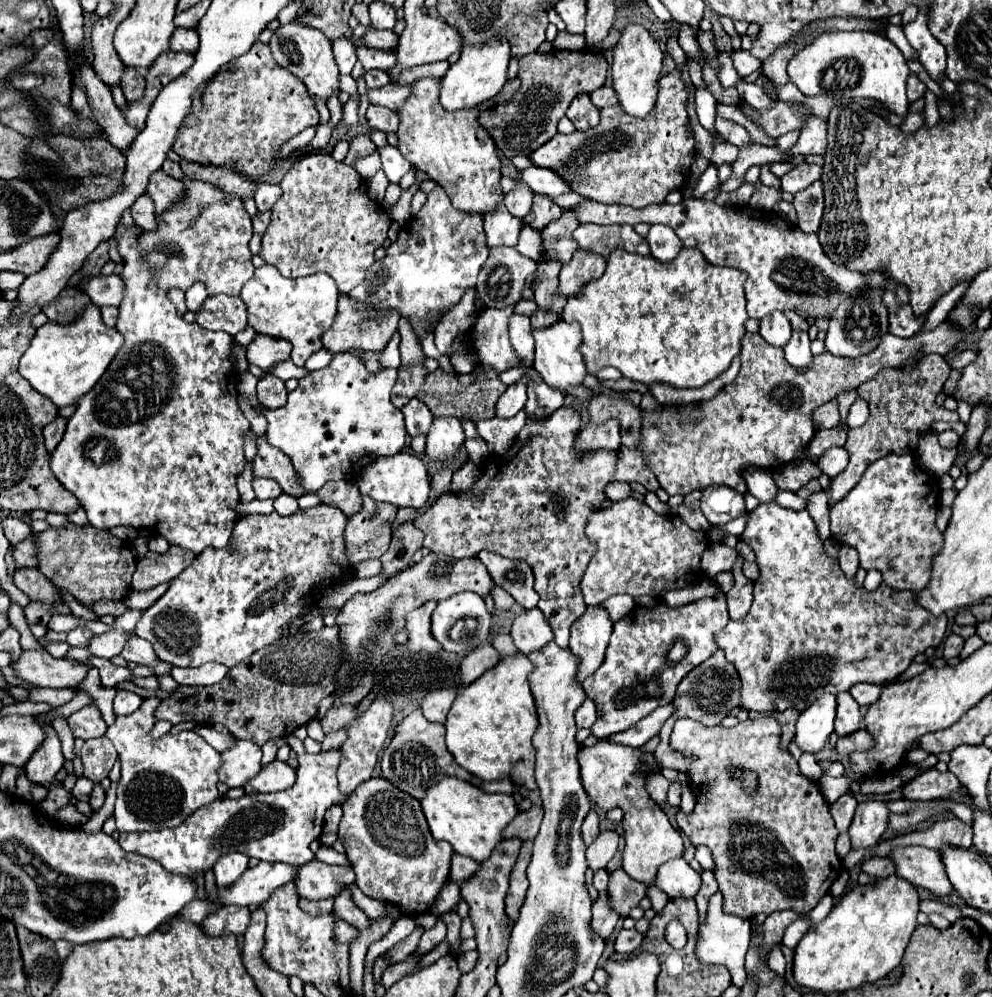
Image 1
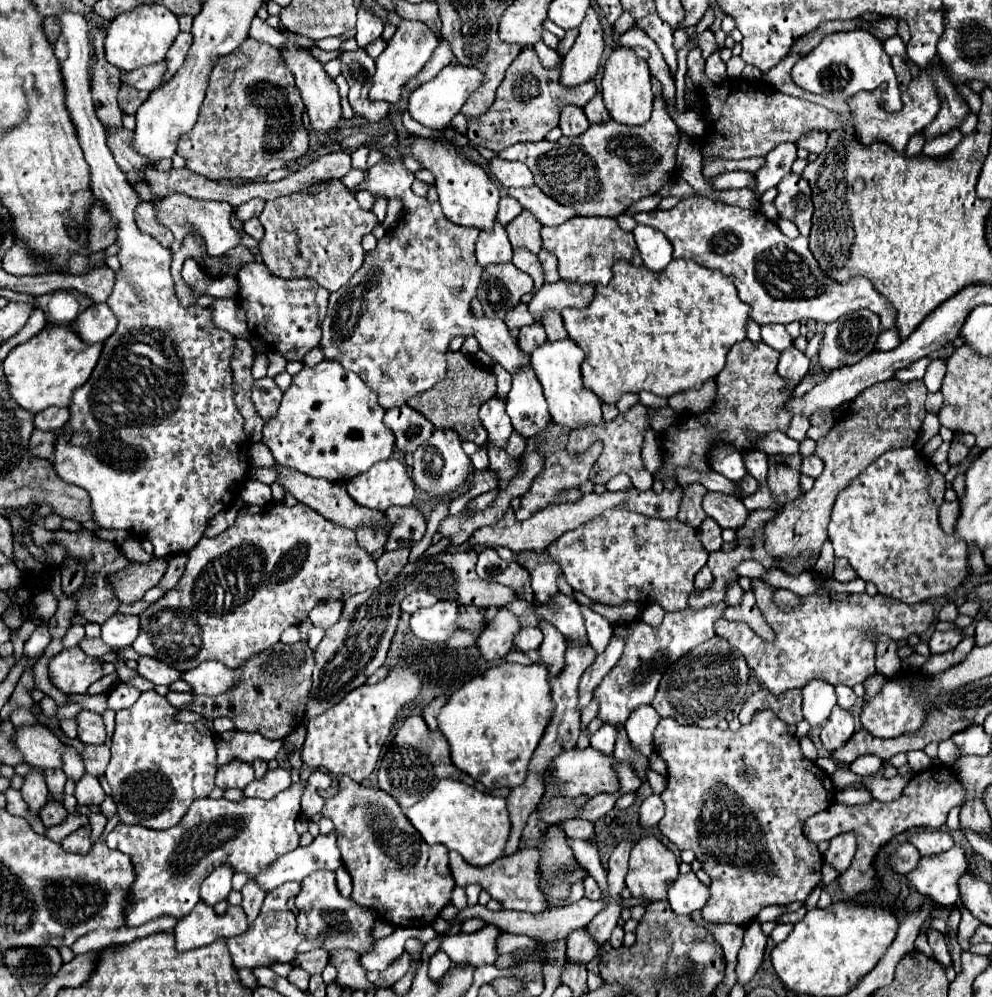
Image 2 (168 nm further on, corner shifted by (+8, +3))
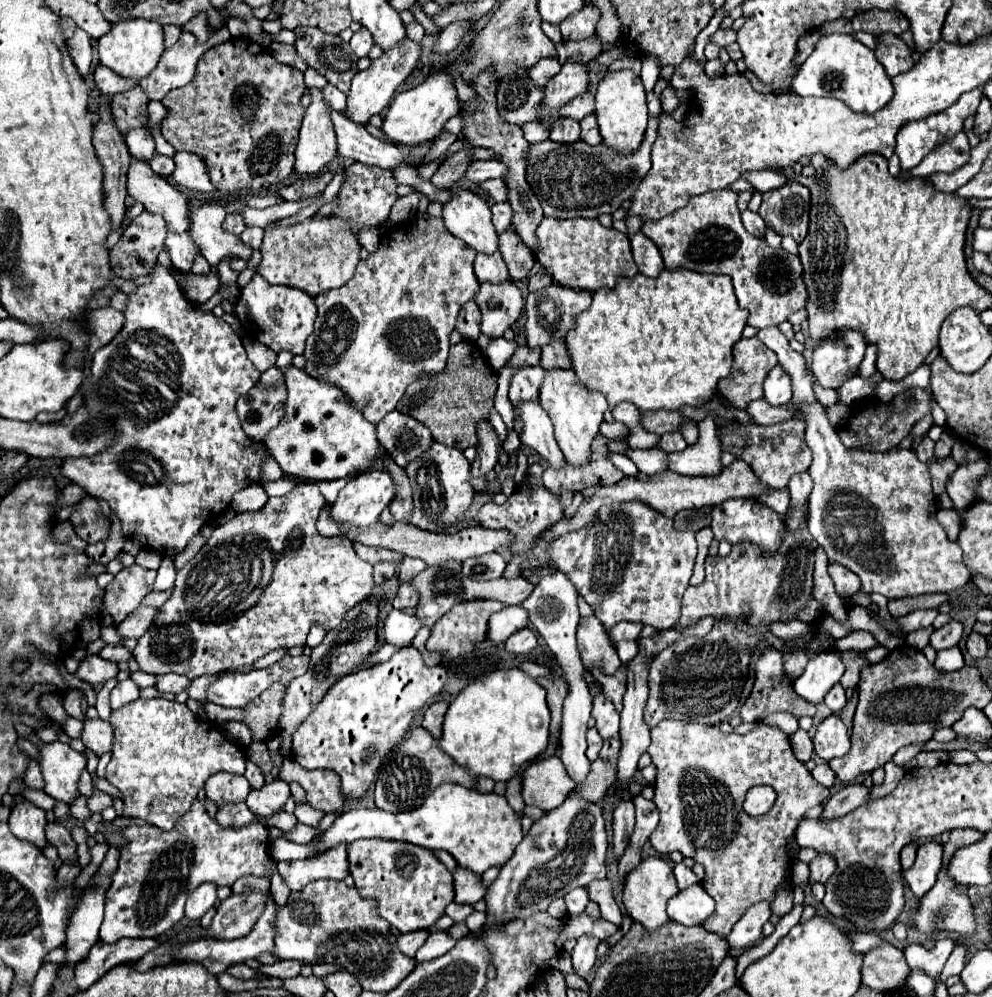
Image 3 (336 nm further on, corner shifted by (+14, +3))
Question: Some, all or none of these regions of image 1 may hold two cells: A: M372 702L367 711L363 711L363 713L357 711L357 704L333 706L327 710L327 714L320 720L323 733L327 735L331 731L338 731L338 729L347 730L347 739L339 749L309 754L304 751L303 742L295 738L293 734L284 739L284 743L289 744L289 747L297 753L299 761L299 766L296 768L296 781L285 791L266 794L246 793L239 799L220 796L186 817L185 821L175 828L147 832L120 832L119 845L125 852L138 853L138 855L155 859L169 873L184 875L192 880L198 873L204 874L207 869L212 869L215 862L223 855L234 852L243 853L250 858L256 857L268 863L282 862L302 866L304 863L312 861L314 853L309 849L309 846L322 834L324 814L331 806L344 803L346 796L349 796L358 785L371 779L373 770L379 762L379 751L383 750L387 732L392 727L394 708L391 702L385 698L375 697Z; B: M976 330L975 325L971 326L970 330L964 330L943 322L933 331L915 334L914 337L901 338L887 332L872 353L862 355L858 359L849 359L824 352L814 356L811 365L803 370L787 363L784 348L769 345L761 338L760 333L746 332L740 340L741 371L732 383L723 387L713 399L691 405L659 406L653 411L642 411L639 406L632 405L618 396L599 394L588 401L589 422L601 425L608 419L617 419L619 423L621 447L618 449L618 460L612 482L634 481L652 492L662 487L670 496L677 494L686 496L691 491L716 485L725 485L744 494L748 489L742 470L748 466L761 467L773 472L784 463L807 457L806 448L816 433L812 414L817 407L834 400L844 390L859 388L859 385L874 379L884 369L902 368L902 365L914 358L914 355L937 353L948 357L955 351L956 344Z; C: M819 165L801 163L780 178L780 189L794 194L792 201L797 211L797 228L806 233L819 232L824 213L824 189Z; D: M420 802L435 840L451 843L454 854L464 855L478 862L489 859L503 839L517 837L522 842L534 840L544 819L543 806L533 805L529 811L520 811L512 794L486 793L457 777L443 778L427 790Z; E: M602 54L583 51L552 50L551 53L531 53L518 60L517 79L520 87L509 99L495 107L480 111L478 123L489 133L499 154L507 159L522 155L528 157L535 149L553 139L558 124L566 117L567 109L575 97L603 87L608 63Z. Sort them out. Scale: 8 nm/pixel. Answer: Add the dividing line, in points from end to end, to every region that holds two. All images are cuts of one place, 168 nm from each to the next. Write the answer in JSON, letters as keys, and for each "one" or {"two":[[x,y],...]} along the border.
{"A":{"two":[[340,748],[336,776],[338,788],[345,796]]},"B":{"two":[[642,411],[639,450],[660,486]]},"C":{"two":[[819,180],[814,180],[808,186],[793,193]]},"D":{"two":[[520,812],[503,829],[501,834],[504,838]]},"E":"one"}

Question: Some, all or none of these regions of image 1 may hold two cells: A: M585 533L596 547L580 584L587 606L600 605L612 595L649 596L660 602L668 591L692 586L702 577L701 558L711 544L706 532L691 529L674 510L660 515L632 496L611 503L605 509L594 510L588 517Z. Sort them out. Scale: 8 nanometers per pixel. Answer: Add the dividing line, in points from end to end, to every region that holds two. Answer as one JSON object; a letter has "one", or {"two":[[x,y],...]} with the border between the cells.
{"A":"one"}

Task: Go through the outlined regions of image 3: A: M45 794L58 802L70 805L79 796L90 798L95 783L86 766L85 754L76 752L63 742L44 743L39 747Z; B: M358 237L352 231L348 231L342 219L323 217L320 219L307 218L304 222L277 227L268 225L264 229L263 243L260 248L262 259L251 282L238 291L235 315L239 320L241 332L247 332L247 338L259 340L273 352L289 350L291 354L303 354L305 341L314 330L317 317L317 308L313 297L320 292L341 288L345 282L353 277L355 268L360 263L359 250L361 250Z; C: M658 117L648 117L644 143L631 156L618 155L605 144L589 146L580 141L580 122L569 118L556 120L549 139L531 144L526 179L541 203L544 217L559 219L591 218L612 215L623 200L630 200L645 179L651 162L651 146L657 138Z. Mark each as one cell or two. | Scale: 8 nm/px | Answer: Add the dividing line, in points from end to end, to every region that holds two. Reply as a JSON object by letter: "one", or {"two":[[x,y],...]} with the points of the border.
{"A":{"two":[[86,769],[80,774],[77,782],[80,794]]},"B":{"two":[[257,273],[262,275],[271,284],[296,287],[306,291],[312,297]]},"C":{"two":[[549,139],[559,143],[579,141]]}}

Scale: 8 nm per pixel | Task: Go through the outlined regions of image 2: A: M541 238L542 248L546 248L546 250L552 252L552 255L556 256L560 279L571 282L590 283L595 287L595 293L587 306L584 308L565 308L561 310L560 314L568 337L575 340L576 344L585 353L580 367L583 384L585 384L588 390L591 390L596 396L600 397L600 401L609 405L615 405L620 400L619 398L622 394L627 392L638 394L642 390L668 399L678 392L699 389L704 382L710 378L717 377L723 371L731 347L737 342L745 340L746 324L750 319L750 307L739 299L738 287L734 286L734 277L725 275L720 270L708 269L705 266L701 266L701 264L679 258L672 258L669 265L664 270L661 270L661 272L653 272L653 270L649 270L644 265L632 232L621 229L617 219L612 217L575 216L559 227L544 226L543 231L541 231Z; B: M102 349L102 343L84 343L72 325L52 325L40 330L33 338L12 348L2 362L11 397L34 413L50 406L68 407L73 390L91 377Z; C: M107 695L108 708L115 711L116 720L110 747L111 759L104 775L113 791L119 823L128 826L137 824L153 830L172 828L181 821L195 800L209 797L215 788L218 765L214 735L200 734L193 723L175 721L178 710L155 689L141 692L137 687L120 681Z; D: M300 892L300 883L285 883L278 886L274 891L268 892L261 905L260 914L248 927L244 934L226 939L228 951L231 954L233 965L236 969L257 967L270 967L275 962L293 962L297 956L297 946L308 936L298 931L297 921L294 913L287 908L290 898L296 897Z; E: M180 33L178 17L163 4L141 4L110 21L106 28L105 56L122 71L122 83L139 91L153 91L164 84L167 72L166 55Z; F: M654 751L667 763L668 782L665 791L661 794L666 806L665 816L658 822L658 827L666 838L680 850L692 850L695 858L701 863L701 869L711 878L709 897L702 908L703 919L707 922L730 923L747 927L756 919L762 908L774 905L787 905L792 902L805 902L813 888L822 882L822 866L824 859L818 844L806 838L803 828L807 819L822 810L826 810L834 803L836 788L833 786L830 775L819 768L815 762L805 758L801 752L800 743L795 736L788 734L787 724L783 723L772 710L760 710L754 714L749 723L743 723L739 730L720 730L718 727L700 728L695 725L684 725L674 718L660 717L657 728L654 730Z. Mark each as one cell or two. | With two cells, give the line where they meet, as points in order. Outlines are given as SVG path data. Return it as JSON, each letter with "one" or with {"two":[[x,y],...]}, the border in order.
{"A":{"two":[[644,265],[635,266],[617,259],[610,267],[611,277],[607,283],[594,285]]},"B":"one","C":{"two":[[141,692],[131,705],[115,712]]},"D":"one","E":{"two":[[165,60],[139,66],[126,72],[122,71]]},"F":"one"}

